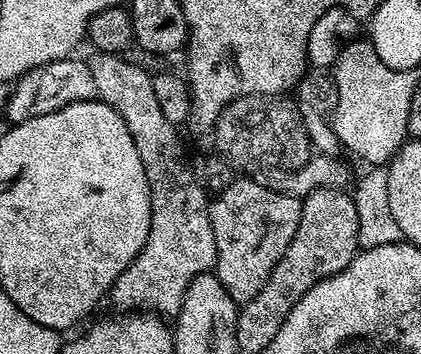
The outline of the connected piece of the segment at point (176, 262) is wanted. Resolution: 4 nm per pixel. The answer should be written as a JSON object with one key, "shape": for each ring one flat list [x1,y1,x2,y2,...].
{"shape":[[93,54,88,68,94,73,94,89,100,102,113,107,126,121,126,129,130,129,130,137,134,137,134,145,138,148,138,157,142,157,142,169,146,169,146,181,150,189,150,233,146,237,146,245,130,261,130,265,114,281,110,292,110,300,120,309,147,309,160,317,175,317,182,309,182,301,186,297,186,289,194,277,211,272,216,266,216,242,214,229,210,225,210,195,202,186,201,180,188,168,184,160,184,147,180,144,177,124,166,121,162,108,158,106,158,97,154,97,152,75,138,65,131,63,123,54]]}

